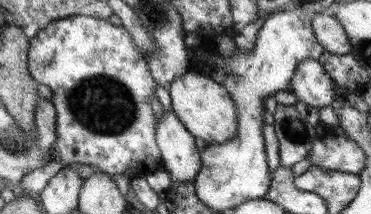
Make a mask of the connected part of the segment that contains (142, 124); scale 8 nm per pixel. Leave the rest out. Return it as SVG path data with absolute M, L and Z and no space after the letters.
M71 16L52 20L29 39L30 75L39 85L44 84L51 89L50 101L56 110L57 136L51 151L54 158L27 174L16 187L16 191L26 196L38 197L52 176L73 163L90 164L106 174L122 174L131 179L163 168L161 152L156 144L158 120L150 103L151 96L155 93L156 80L150 73L148 59L143 56L143 52L137 50L131 33L126 28L113 25L109 20Z

